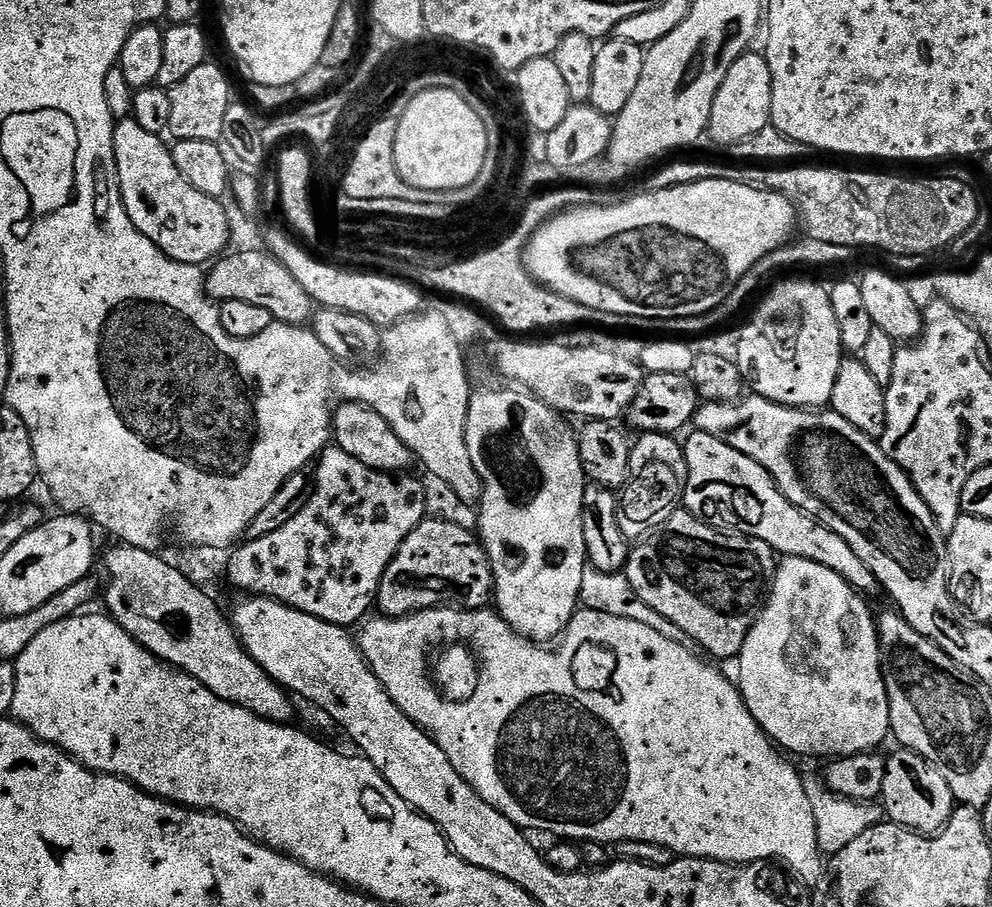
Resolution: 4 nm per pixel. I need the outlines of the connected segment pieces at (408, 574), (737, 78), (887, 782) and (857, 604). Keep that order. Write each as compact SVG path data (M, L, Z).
M424 519L402 542L398 554L390 562L386 574L382 574L378 608L385 616L408 616L427 608L455 606L457 608L488 608L494 600L492 567L479 535L452 520Z
M759 51L743 52L730 66L718 94L714 94L714 106L710 110L707 135L716 144L731 146L758 134L769 127L772 118L772 75L768 60Z
M896 750L891 757L887 757L884 766L884 791L882 793L882 807L887 819L893 824L900 824L921 834L935 834L947 824L954 811L954 801L950 786L946 786L946 778L931 764L923 760L918 753L907 750Z
M785 556L777 563L776 577L772 579L766 603L761 608L760 616L754 622L750 634L746 634L746 642L738 657L738 663L740 663L738 687L740 697L744 699L744 705L748 707L760 729L767 734L773 744L779 746L785 753L791 754L793 757L828 756L827 758L839 758L841 756L857 756L863 752L876 752L879 749L879 744L884 739L889 739L892 731L890 698L886 694L886 682L880 665L880 643L876 633L877 617L874 612L872 616L867 603L869 604L869 601L855 588L849 586L846 578L842 578L842 574L834 574L834 570L826 570L826 566L822 566L818 562L806 558Z

